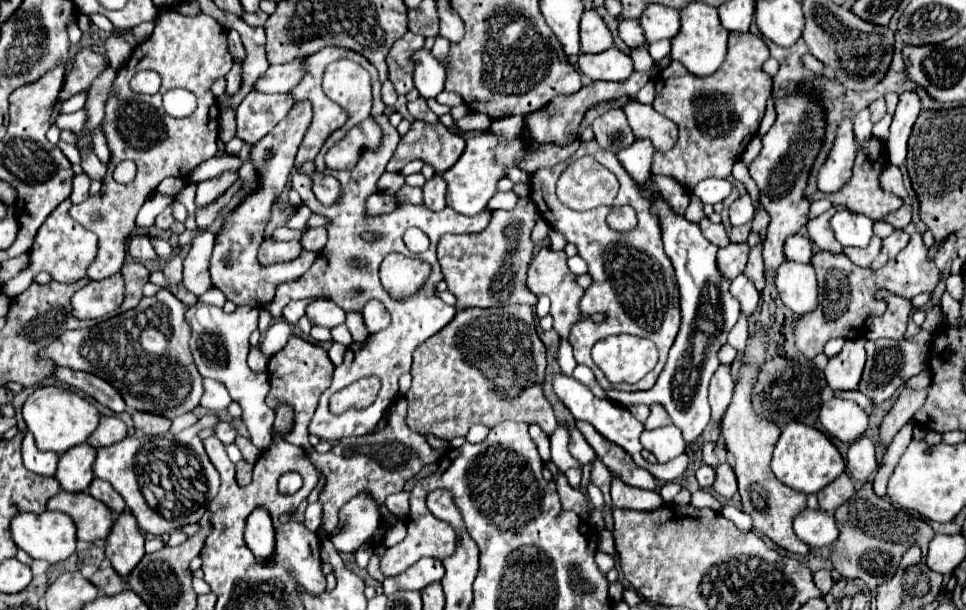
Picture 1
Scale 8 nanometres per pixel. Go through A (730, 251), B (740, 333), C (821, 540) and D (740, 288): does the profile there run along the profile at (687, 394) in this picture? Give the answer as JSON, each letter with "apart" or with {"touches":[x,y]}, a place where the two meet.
{"A":{"touches":[718,267]},"B":{"touches":[733,326]},"C":"apart","D":{"touches":[734,296]}}

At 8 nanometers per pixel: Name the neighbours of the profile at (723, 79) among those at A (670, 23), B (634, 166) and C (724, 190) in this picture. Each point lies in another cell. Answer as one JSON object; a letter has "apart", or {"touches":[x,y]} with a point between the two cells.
{"A":"apart","B":{"touches":[651,165]},"C":{"touches":[708,178]}}

